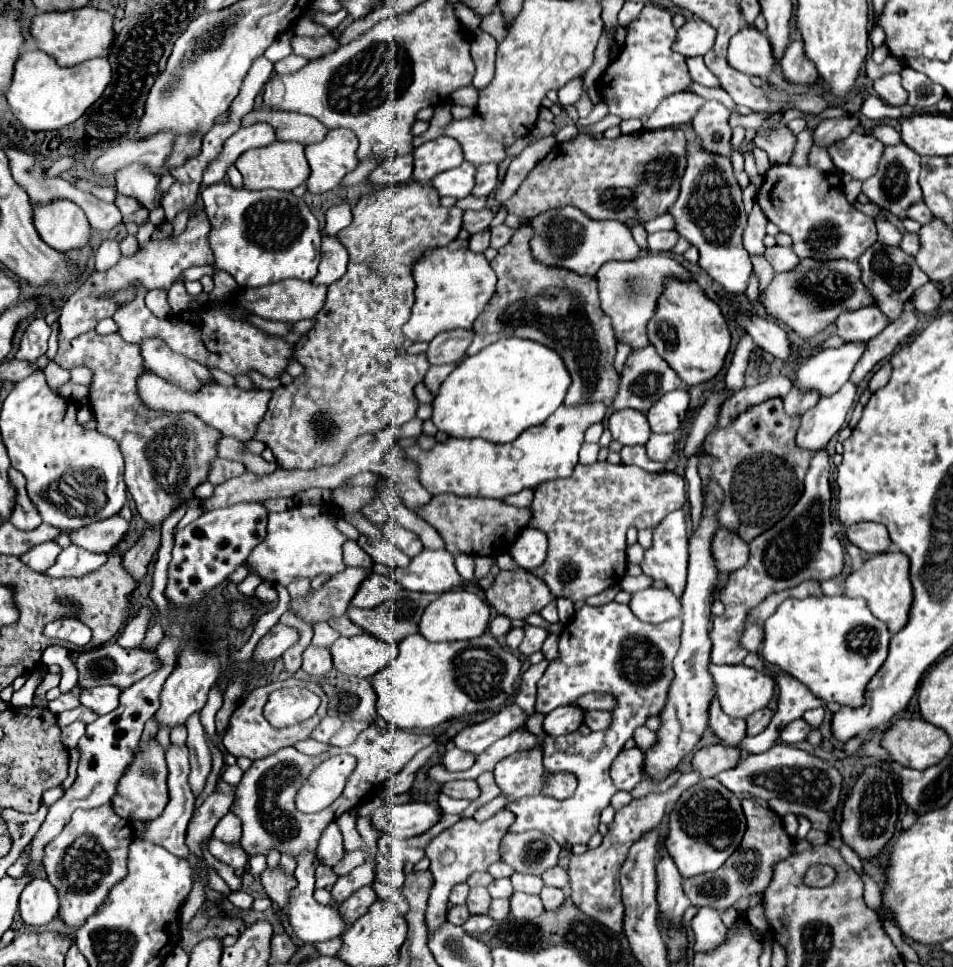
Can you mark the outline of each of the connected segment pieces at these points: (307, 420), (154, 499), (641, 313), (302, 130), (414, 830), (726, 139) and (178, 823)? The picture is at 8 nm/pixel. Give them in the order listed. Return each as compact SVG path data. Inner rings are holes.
M407 182L407 184L393 184L393 186L385 186L385 188L379 188L379 190L373 190L371 194L365 194L359 198L359 202L353 206L353 222L343 228L341 232L337 232L337 240L347 248L349 252L349 270L347 274L329 286L329 292L327 292L327 300L323 304L323 308L319 310L319 314L315 316L315 326L303 334L303 338L295 344L295 360L303 366L303 374L299 378L293 378L293 382L289 386L279 386L277 390L271 392L271 400L269 400L269 408L263 416L263 420L259 422L257 426L257 432L255 432L255 440L261 440L275 456L275 462L279 468L285 468L285 470L291 470L291 468L299 468L299 470L313 470L313 468L319 468L319 466L329 466L329 464L337 464L341 458L345 458L348 452L357 450L357 436L363 436L365 434L372 435L375 438L375 434L385 428L389 422L397 420L397 424L405 424L409 422L413 416L415 416L415 410L419 406L415 394L413 394L413 388L423 382L423 376L427 374L429 370L429 364L427 364L427 358L425 354L419 354L419 356L411 356L403 350L403 334L399 332L401 326L407 322L407 316L411 312L411 306L415 302L415 280L413 280L413 266L415 266L415 260L419 260L421 256L425 256L427 250L433 250L433 248L441 248L441 246L447 246L451 240L457 238L459 230L461 230L461 216L463 216L463 210L457 208L457 206L451 206L451 208L445 208L439 204L439 194L437 190L429 184L429 182Z
M89 330L87 334L81 334L73 340L61 340L55 362L65 370L87 366L93 372L89 404L97 420L97 430L119 442L125 456L125 484L137 504L141 518L151 524L161 524L173 512L173 508L191 500L193 488L207 480L209 462L217 456L215 442L221 436L193 416L145 416L151 414L151 410L143 408L135 396L135 376L143 372L139 346L125 342L117 332L97 334L95 330ZM197 440L201 442L201 468L195 462L189 466L189 462L195 458Z
M667 254L639 256L629 262L607 262L595 274L599 282L599 306L611 318L615 338L619 344L627 344L631 350L641 350L649 346L647 322L655 314L657 298L663 294L665 278L677 278L681 282L695 282L693 274L681 266L679 260Z
M249 112L241 118L241 126L249 126L253 122L271 122L275 128L277 140L281 142L299 142L299 144L315 144L325 138L329 132L317 118L303 116L303 114L291 114L291 112Z
M435 802L387 804L375 810L371 820L379 832L395 832L403 838L411 838L433 828L441 820L441 812Z
M707 100L691 120L697 136L701 138L701 146L707 146L709 152L719 152L727 156L731 152L731 128L729 128L729 110L719 100Z
M169 744L167 748L167 766L169 766L169 804L165 806L163 814L147 824L147 832L145 832L145 840L155 840L157 844L163 844L163 848L167 848L169 852L175 852L177 856L189 856L189 848L185 846L185 830L187 824L193 816L193 804L195 804L195 796L191 792L189 786L189 748L187 744L183 746L175 746Z

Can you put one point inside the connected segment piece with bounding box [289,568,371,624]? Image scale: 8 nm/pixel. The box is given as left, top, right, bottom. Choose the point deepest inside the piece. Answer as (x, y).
(332, 600)

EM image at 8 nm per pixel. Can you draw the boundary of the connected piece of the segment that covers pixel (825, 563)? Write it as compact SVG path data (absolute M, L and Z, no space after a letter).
M817 452L813 458L811 458L811 464L809 464L809 470L807 470L807 476L805 476L805 490L799 498L799 502L787 512L787 516L783 520L779 520L775 524L775 528L769 528L765 530L763 534L759 534L757 538L753 538L749 542L749 548L751 548L751 556L749 556L749 562L735 570L727 584L723 586L723 590L719 592L719 600L725 604L725 612L721 616L717 616L713 620L713 630L709 632L709 640L713 644L711 648L711 662L713 664L739 664L743 662L743 658L747 656L747 650L739 648L739 632L743 630L743 620L747 616L747 612L755 606L755 604L761 604L765 600L765 596L773 594L773 592L781 592L785 588L793 588L795 584L803 582L803 580L827 580L827 578L833 578L833 576L839 576L841 570L843 570L843 564L845 564L845 548L841 544L841 540L837 538L837 534L833 532L831 528L831 484L829 484L829 458L827 458L827 452Z

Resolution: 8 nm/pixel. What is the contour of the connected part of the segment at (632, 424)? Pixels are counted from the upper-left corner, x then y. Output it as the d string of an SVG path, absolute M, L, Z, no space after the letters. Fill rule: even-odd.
M619 410L613 412L609 418L609 430L613 434L613 440L619 440L621 444L647 444L651 430L647 416L639 410Z

